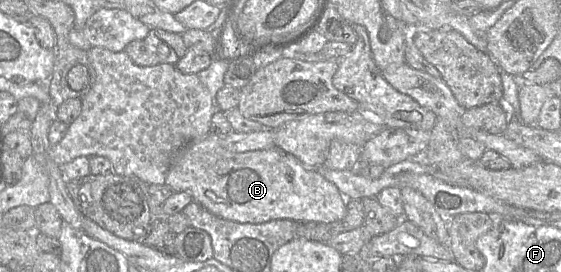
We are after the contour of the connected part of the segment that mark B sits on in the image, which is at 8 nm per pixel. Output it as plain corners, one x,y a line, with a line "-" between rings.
213,134
186,145
175,154
165,184
174,192
190,193
193,201
217,217
238,223
260,224
278,219
332,223
347,214
347,199
317,168
304,166
295,156
277,146
232,152
221,145
219,136

